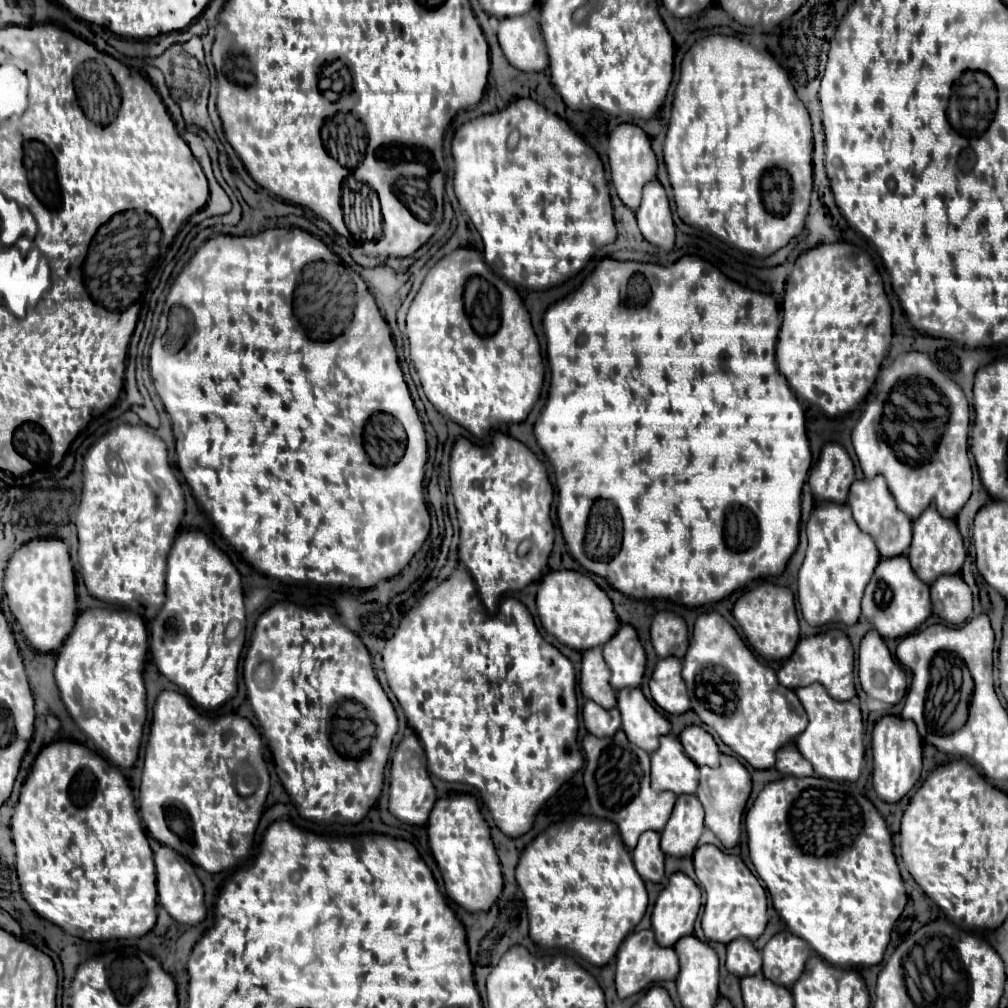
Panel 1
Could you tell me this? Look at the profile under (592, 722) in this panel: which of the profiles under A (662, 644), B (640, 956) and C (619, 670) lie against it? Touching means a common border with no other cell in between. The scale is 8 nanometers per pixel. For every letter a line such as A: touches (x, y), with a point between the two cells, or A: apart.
A: apart
B: apart
C: apart

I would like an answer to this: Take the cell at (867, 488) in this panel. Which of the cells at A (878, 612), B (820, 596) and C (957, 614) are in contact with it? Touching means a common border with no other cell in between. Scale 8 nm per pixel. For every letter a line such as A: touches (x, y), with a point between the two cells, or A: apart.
A: touches (892, 556)
B: touches (863, 531)
C: apart

